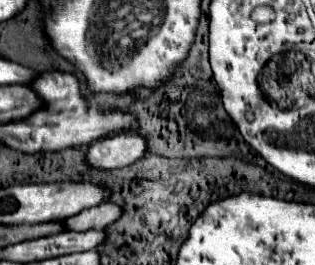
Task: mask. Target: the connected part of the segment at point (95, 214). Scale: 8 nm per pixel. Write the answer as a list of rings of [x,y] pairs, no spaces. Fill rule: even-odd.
[[[105,202],[99,204],[97,208],[89,208],[79,212],[77,216],[67,220],[67,228],[69,230],[91,230],[91,228],[107,228],[111,226],[111,222],[115,222],[119,216],[123,214],[121,206]]]

